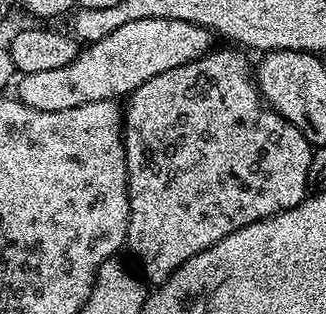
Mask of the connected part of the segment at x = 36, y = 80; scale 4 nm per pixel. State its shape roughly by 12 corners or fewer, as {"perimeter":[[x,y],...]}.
{"perimeter":[[133,19],[65,67],[22,74],[37,111],[123,99],[213,48],[183,19]]}

